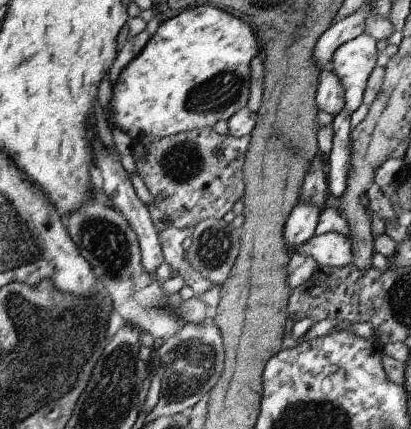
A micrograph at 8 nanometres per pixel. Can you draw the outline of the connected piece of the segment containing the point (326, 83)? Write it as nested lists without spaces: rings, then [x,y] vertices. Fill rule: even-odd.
[[[334,69],[320,70],[315,101],[319,110],[336,116],[344,106],[344,87]]]

